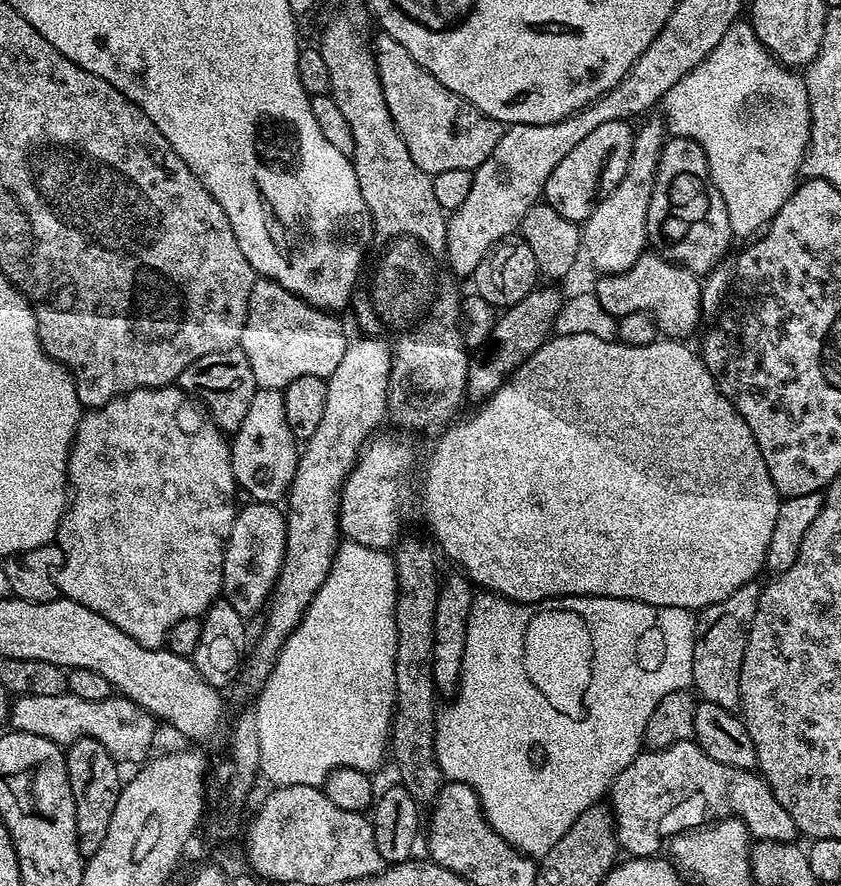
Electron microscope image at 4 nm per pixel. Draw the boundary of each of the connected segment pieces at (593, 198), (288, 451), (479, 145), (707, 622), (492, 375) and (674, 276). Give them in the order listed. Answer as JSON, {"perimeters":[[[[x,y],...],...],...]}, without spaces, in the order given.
{"perimeters":[[[[618,120],[605,122],[593,130],[588,137],[582,138],[558,166],[554,166],[554,174],[546,178],[546,186],[542,197],[543,203],[549,204],[562,218],[570,218],[577,222],[583,222],[594,214],[598,202],[606,198],[622,182],[622,174],[626,174],[626,166],[630,166],[630,154],[632,153],[632,138],[634,128],[629,121]]],[[[257,388],[242,426],[231,437],[232,469],[237,485],[249,492],[253,501],[276,504],[283,501],[292,485],[298,459],[298,441],[286,426],[284,393],[278,388]]],[[[380,34],[374,55],[390,118],[398,134],[402,134],[402,142],[406,142],[410,158],[414,158],[423,172],[431,177],[442,174],[442,170],[472,172],[494,154],[494,146],[498,146],[505,125],[482,114],[482,110],[454,94],[454,90],[446,90],[394,37]]],[[[753,582],[734,590],[730,598],[722,598],[722,602],[714,602],[699,609],[696,616],[692,684],[701,701],[717,704],[729,710],[739,709],[740,667],[746,654],[748,631],[754,622],[754,614],[758,614],[761,591],[761,585]]],[[[537,287],[522,302],[503,309],[495,317],[492,331],[486,341],[488,353],[485,356],[473,355],[468,362],[468,377],[465,393],[469,401],[483,402],[489,400],[513,372],[527,362],[549,339],[553,331],[553,322],[562,305],[562,297],[552,288]]],[[[645,254],[630,266],[630,270],[615,274],[604,274],[594,287],[594,293],[601,303],[602,310],[615,318],[649,312],[656,320],[657,329],[667,339],[687,341],[688,335],[700,324],[702,309],[700,306],[700,289],[702,280],[697,273],[683,268],[681,264],[673,264],[659,254]]]]}

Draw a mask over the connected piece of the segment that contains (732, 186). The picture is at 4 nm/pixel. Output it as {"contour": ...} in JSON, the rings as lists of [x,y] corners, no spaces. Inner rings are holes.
{"contour":[[[735,22],[726,30],[726,34],[722,34],[722,40],[718,42],[718,46],[714,46],[714,50],[710,50],[710,54],[702,63],[694,66],[694,70],[690,70],[690,74],[686,74],[686,78],[682,78],[678,82],[674,82],[674,86],[670,86],[670,90],[664,95],[662,101],[662,109],[664,108],[665,116],[663,116],[663,119],[666,121],[667,131],[672,136],[688,136],[694,142],[698,142],[698,146],[702,146],[702,150],[706,154],[708,174],[712,178],[712,185],[716,187],[722,202],[726,206],[728,217],[730,218],[730,226],[737,237],[748,235],[748,237],[751,237],[772,223],[772,219],[778,214],[778,210],[786,203],[788,197],[792,195],[797,187],[798,179],[796,180],[796,175],[798,177],[801,175],[801,164],[804,161],[805,152],[808,150],[811,138],[811,112],[804,112],[804,103],[809,100],[808,96],[800,96],[800,104],[796,104],[796,100],[788,100],[788,88],[792,88],[790,72],[787,76],[780,76],[780,66],[774,62],[768,64],[768,60],[770,61],[770,53],[762,46],[762,42],[756,36],[751,23],[744,22],[742,24],[742,22]],[[768,94],[774,94],[769,101],[764,98]]]}

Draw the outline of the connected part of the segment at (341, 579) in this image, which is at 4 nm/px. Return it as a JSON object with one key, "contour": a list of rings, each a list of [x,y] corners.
{"contour":[[[345,539],[336,549],[336,557],[330,566],[330,574],[326,574],[326,582],[318,594],[304,611],[300,624],[284,640],[282,650],[276,659],[274,670],[268,675],[268,680],[259,689],[260,697],[254,705],[256,711],[256,729],[258,730],[258,746],[260,747],[260,772],[276,786],[285,784],[321,785],[329,772],[340,767],[357,768],[371,773],[371,768],[380,764],[380,759],[386,756],[390,744],[390,729],[392,713],[396,707],[396,679],[394,678],[394,662],[396,661],[396,562],[387,551],[379,548],[367,548],[358,542]]]}

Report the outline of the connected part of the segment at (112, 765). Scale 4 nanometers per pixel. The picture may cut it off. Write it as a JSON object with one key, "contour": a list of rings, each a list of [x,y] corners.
{"contour":[[[82,738],[67,745],[66,770],[74,798],[75,834],[79,854],[85,860],[94,856],[106,840],[110,818],[122,787],[120,768],[116,759],[108,755],[106,748],[94,738]]]}

